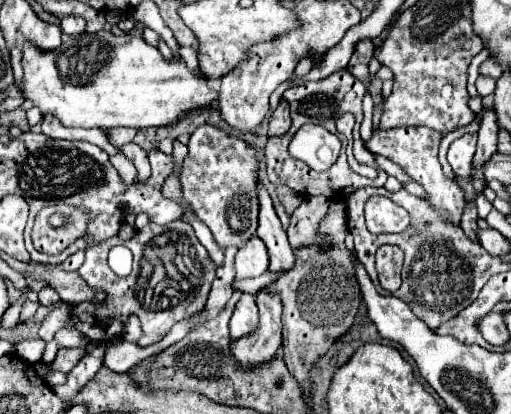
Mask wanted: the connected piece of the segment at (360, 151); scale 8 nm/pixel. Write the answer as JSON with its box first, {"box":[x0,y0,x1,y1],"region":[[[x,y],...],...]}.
{"box":[355,129,375,167],"region":[[[355,129],[355,157],[357,157],[357,161],[361,161],[361,163],[365,163],[365,165],[373,165],[373,167],[375,167],[373,155],[367,151],[367,147],[363,145],[363,141],[361,141],[361,137],[359,137],[359,129]]]}

